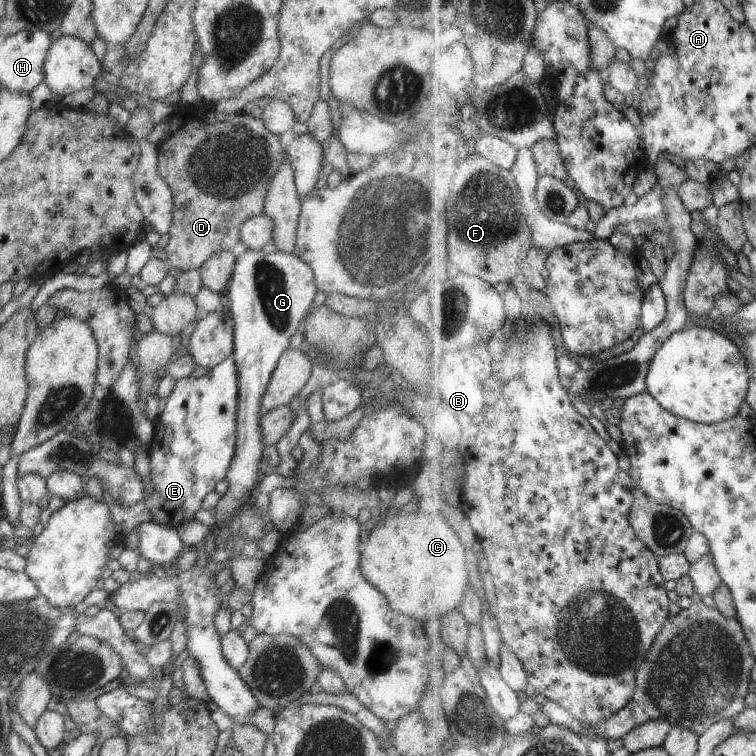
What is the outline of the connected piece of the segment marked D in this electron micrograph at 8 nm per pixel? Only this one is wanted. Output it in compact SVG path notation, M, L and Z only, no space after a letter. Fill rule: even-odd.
M202 103L198 106L182 106L178 104L178 108L174 110L169 120L169 130L164 134L164 137L157 143L157 164L158 174L162 180L168 184L173 196L172 209L172 226L170 227L168 245L165 248L168 255L167 261L170 267L181 270L182 273L188 270L199 269L213 254L216 252L230 251L234 253L234 248L240 244L240 226L249 218L258 216L263 213L264 199L268 192L269 182L272 182L274 174L278 172L280 164L284 162L285 150L280 144L280 135L272 134L262 122L262 119L252 117L248 113L219 113L213 105Z

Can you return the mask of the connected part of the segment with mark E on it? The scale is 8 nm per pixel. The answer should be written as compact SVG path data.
M232 356L225 358L200 378L190 376L176 381L163 412L153 420L154 435L148 444L154 492L145 496L144 504L148 506L152 522L172 528L190 522L200 510L202 500L215 490L218 482L225 480L236 450L237 404L238 375Z

